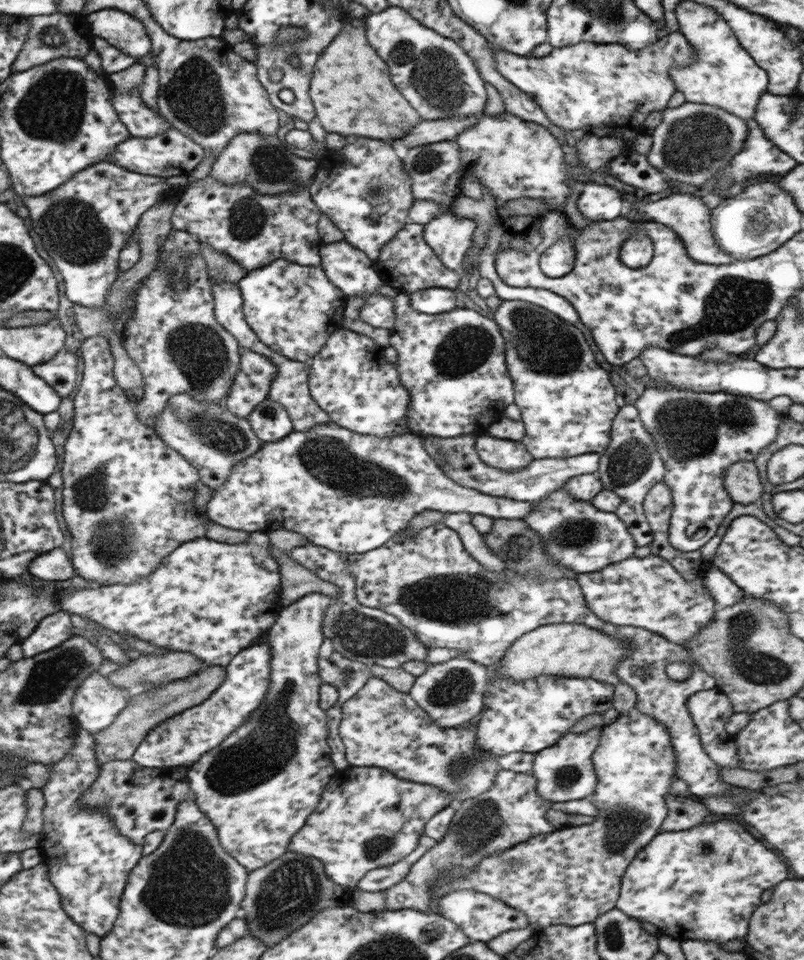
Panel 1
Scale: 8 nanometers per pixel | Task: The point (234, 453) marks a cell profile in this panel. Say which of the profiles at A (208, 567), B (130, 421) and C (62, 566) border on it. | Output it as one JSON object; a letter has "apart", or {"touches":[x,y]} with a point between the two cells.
{"A":"apart","B":{"touches":[183,458]},"C":"apart"}

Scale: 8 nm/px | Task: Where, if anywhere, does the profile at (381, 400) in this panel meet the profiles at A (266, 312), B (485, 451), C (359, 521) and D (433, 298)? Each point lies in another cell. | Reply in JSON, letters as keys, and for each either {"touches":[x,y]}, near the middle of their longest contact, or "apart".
{"A":{"touches":[324,341]},"B":"apart","C":{"touches":[367,434]},"D":"apart"}

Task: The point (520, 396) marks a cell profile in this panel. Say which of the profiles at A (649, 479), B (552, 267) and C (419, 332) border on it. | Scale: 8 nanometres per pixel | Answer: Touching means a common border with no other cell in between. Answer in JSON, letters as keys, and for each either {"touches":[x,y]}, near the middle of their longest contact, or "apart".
{"A":{"touches":[609,431]},"B":"apart","C":{"touches":[503,355]}}

